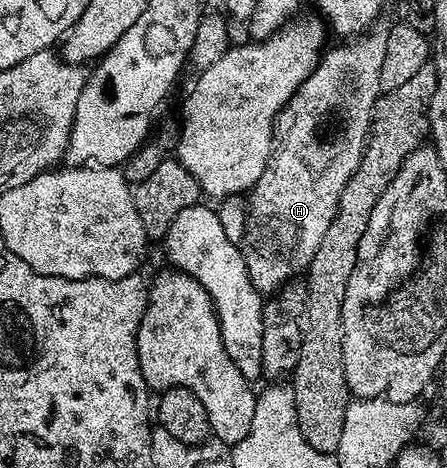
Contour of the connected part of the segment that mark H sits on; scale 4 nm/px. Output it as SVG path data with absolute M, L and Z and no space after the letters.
M379 18L365 32L347 39L343 48L331 47L318 61L309 78L278 112L276 139L264 166L264 174L260 174L248 192L246 233L240 245L252 286L256 286L260 293L277 293L283 284L301 277L310 267L316 246L320 246L328 226L332 226L332 218L336 218L340 194L344 194L348 178L356 174L364 158L366 142L370 138L370 115L383 93L380 70L384 66L390 26L389 19Z

